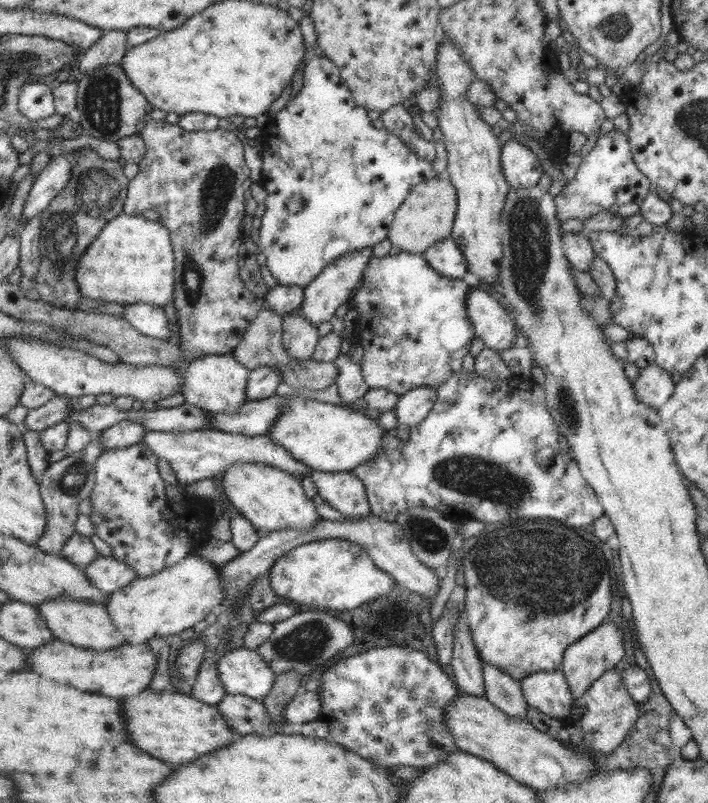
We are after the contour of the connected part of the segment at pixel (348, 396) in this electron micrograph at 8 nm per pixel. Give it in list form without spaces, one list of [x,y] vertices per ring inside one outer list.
[[[339,354],[334,359],[334,363],[339,372],[335,383],[338,386],[338,394],[342,398],[342,402],[352,404],[357,398],[364,397],[370,388],[364,382],[360,364],[354,362],[347,354]]]

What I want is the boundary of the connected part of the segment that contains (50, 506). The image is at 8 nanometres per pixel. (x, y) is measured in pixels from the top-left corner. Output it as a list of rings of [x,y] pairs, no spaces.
[[[98,432],[98,435],[84,449],[68,455],[58,462],[50,463],[40,475],[39,492],[47,515],[46,531],[36,544],[42,553],[61,557],[64,544],[68,538],[76,534],[75,525],[80,514],[80,502],[89,499],[90,493],[94,489],[96,461],[104,451],[102,432]]]

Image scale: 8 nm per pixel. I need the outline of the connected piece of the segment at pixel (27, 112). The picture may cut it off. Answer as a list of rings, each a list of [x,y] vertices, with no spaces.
[[[26,82],[19,91],[18,108],[31,122],[54,116],[53,89],[48,84]]]

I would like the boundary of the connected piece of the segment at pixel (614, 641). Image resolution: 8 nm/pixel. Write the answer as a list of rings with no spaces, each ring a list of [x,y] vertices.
[[[604,622],[595,630],[588,632],[588,635],[572,643],[564,651],[560,669],[564,671],[564,679],[568,680],[568,687],[574,698],[578,699],[582,696],[590,685],[607,670],[614,669],[616,664],[622,664],[625,654],[624,632],[622,628],[618,628],[616,622]]]

